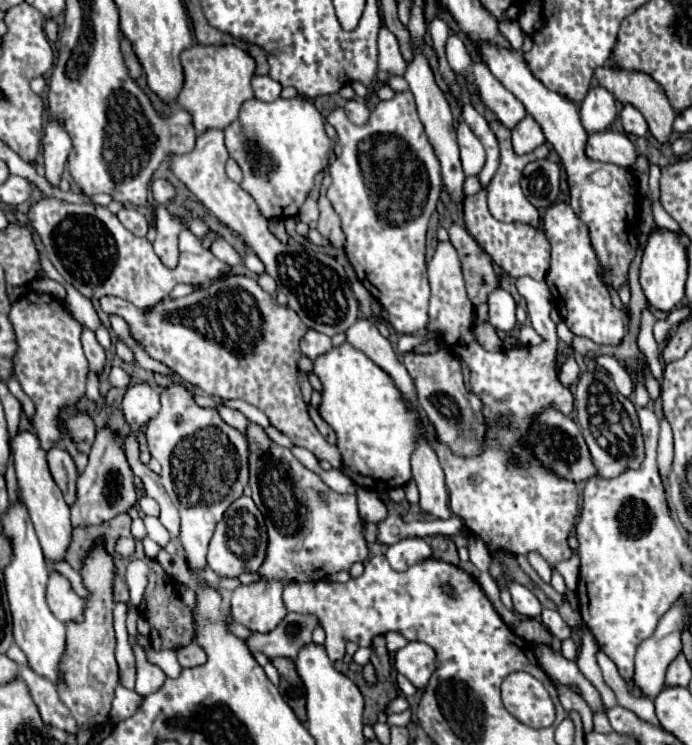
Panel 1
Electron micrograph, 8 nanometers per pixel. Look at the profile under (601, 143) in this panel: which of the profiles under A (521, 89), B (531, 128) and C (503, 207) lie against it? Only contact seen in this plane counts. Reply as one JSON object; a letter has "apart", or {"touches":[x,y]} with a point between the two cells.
{"A":{"touches":[601,161]},"B":"apart","C":"apart"}

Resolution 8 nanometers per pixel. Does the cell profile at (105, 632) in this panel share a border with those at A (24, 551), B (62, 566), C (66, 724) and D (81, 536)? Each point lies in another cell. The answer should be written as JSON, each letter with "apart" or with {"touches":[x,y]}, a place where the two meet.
{"A":{"touches":[62,654]},"B":{"touches":[82,584]},"C":{"touches":[65,706]},"D":{"touches":[91,548]}}

